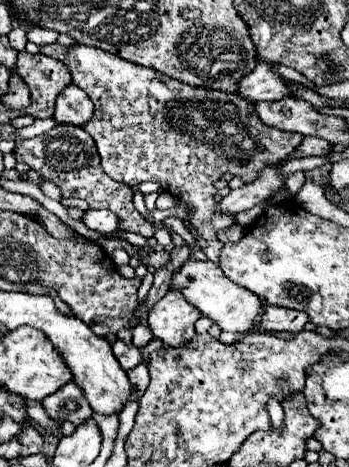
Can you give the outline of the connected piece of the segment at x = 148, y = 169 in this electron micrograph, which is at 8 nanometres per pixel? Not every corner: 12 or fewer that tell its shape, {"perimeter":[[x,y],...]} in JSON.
{"perimeter":[[56,42],[94,102],[104,172],[196,208],[220,264],[212,184],[254,182],[304,140],[236,94]]}

